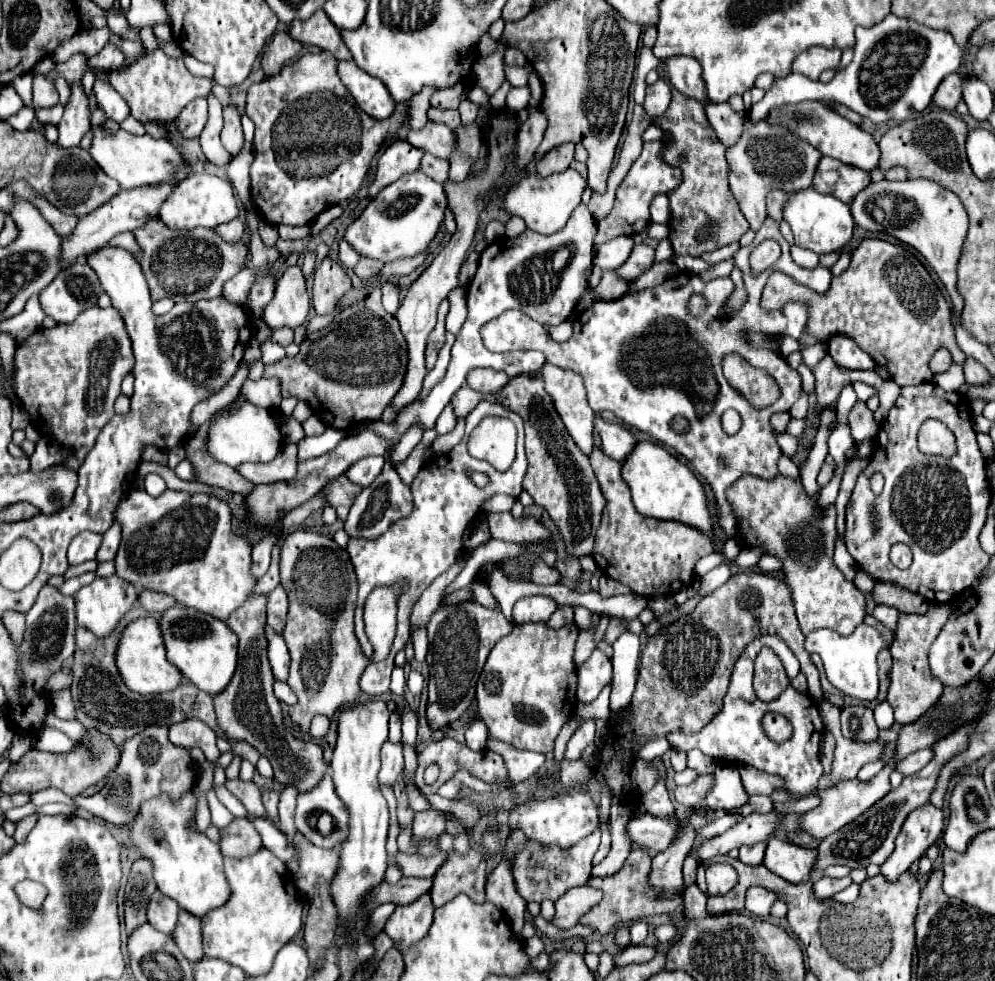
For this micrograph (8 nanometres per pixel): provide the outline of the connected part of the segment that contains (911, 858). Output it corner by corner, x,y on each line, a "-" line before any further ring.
923,804
911,812
897,836
895,850
881,866
881,872
889,880
897,880
899,874
909,870
909,866
919,860
931,844
939,840
945,826
945,812
933,804

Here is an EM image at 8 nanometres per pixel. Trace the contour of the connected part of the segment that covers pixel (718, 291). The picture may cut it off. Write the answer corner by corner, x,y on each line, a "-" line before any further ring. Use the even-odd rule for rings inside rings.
769,216
759,228
753,244
747,248
739,248
733,259
735,265
743,272
747,300
741,306
741,310
735,310
727,316
721,314
725,308
725,300
735,290
731,278
717,278
705,284
697,274
681,272
651,290
629,294
623,296
621,300
593,304
593,308
585,312
583,318
575,320
575,334
565,344
557,344
551,338
547,338
545,328
519,310
507,310
505,314
487,322
481,328
487,350
545,352
547,362
559,368
573,370
583,378
589,406
593,408
595,414
603,410
611,410
625,424
635,426
641,432
647,432
655,440
677,450
677,454
685,456
695,466
695,470
711,484
717,498
721,528
725,530
727,538
733,538
737,530
735,514
731,512
731,504
727,500
727,488
743,474
755,474
763,480
773,480
779,474
777,460
781,456
781,448
775,440
775,432
771,428
769,418
777,412
789,412
789,408
801,396
799,372
793,370
785,358
773,354
771,350
749,346
741,338
741,332
759,332
765,336
789,334
791,338
797,340
801,338
809,318
807,304
787,302
783,308
769,310
769,312
759,306
761,292
773,270
781,270
793,280
811,280
811,290
815,290
817,294
827,292
831,284
829,268
819,266
809,270
793,262
789,244
779,232
779,222
775,222
-
767,238
777,240
781,244
783,254
773,268
769,268
767,272
755,278
751,276
751,268
749,268
749,254
755,246
759,246
-
695,292
707,296
709,300
707,312
701,318
691,318
687,314
687,300
-
725,354
739,354
751,366
765,368
781,386
781,398
765,410
755,410
743,396
739,396
725,382
721,372
721,360
-
727,408
735,408
743,418
741,430
733,436
727,436
721,428
721,414
-
679,416
689,422
687,432
675,432
671,428
673,418

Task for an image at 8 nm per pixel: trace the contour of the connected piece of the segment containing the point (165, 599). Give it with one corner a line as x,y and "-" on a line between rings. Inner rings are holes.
143,590
139,596
139,602
149,612
165,612
167,608
177,606
177,602
173,602
171,596
163,594
163,592
151,592
151,590

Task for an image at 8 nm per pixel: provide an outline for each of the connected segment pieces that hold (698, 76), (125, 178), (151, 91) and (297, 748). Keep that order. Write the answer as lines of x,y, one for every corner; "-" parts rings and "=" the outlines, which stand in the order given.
673,56
673,58
667,58
665,66
667,66
669,82
681,94
695,98
701,104
707,102
707,88
705,88
705,80
703,80
703,70
695,58
=
101,128
95,130
93,144
89,154
93,160
101,166
101,170
117,180
123,190
133,190
141,186
157,186
157,184
175,184
183,182
187,176
191,176
191,166
183,158
183,154
165,138
151,138
149,134
133,136
125,130
119,130
115,134
109,134
=
161,48
147,52
147,56
133,62
123,72
109,72
109,82
127,100
133,118
139,122
173,122
193,98
207,96
213,86
209,78
193,76
181,58
171,58
=
267,596
251,598
227,620
227,626
239,636
239,666
231,684
213,698
215,712
219,726
227,732
229,738
245,740
255,746
259,754
269,758
275,772
275,780
285,786
295,786
299,792
307,792
327,774
327,766
323,764
321,748
317,744
307,744
303,740
293,738
283,726
281,704
273,694
273,672
267,660
267,640
263,634
265,604

